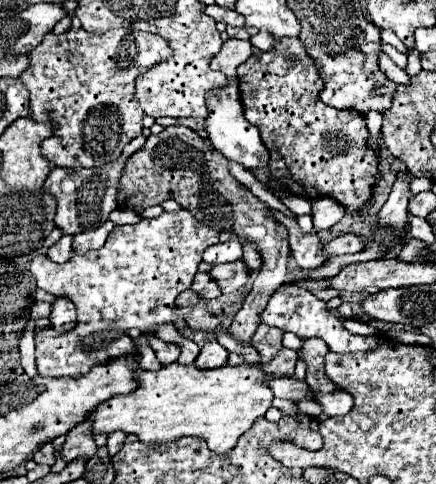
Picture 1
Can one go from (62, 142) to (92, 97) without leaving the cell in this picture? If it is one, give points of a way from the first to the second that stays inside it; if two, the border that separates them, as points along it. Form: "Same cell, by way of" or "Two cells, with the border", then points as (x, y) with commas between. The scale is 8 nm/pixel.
Same cell, by way of (73, 120)

